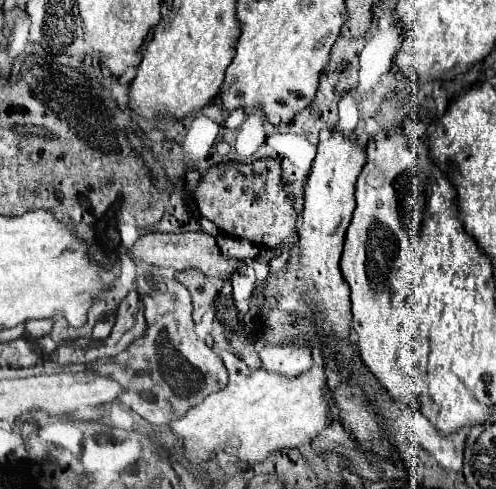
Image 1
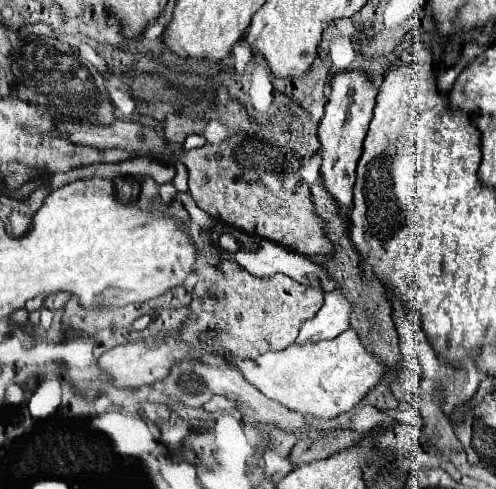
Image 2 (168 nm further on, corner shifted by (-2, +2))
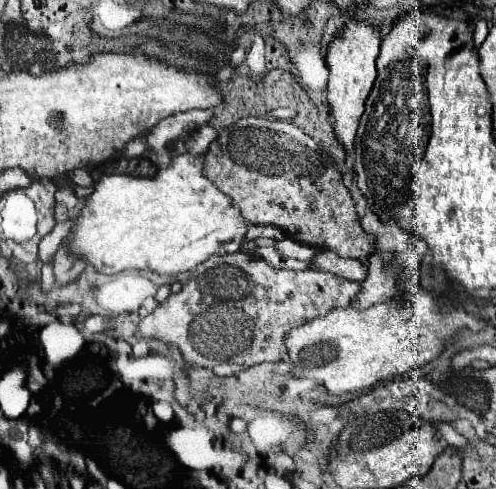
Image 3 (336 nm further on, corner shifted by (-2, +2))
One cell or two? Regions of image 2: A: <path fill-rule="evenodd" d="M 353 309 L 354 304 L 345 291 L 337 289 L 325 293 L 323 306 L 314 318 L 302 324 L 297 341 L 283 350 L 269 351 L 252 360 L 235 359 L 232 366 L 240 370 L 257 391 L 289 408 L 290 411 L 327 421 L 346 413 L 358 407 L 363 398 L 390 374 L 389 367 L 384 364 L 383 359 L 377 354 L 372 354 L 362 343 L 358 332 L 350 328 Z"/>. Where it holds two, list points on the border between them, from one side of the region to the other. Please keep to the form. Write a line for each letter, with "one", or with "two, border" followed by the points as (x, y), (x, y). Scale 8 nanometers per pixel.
A: two, border (349, 328), (334, 337), (296, 342)

